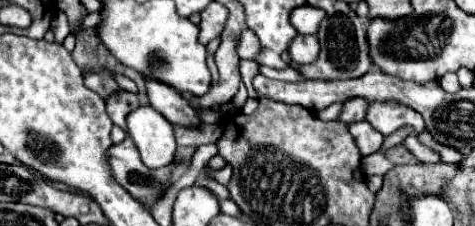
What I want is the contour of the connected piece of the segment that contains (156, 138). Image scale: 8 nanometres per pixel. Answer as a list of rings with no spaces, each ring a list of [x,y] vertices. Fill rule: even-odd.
[[[139,105],[127,115],[127,135],[137,145],[147,167],[159,169],[175,159],[173,125],[151,105]]]

